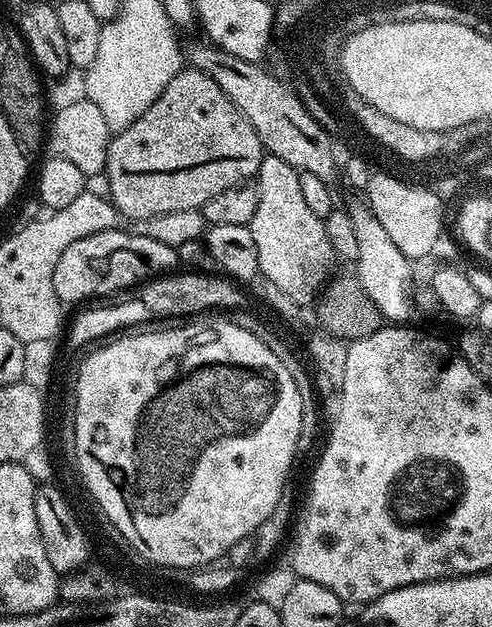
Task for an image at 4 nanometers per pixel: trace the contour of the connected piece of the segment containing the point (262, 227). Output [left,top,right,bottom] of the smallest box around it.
[249,153,333,298]

